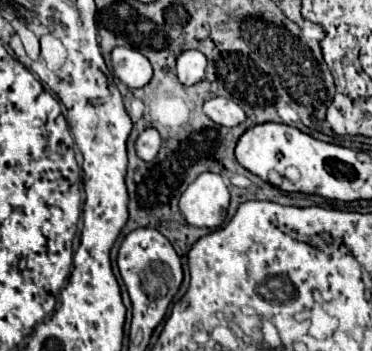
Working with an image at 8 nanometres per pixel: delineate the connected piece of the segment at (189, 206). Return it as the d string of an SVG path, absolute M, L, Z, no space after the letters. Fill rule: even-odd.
M200 174L180 196L180 212L190 226L218 228L226 218L230 192L220 174Z

